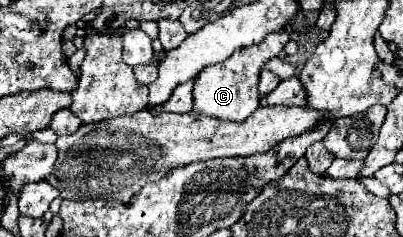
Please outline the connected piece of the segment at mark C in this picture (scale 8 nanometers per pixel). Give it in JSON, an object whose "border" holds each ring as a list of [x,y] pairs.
{"border":[[[286,31],[272,33],[260,45],[240,49],[234,55],[230,55],[226,61],[202,69],[194,83],[194,109],[192,111],[200,113],[200,115],[222,119],[222,121],[236,121],[236,123],[244,121],[260,105],[258,75],[262,71],[262,65],[268,59],[276,57],[288,41],[290,41],[290,35]]]}

